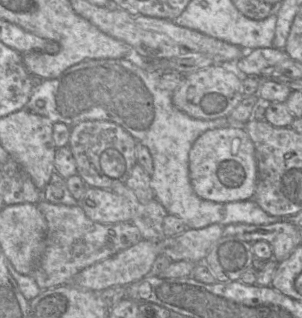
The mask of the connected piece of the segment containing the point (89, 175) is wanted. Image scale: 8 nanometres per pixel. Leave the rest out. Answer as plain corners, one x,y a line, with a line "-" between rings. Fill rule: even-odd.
90,120
80,122
70,128
68,146
76,162
77,175
89,187
111,189
125,183
132,168
137,163
136,146
138,141
115,122

